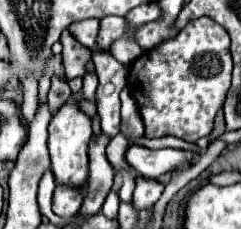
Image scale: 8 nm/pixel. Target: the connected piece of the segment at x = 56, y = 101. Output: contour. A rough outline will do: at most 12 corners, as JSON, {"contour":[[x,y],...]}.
{"contour":[[52,78],[48,108],[52,116],[72,96],[70,86]]}

